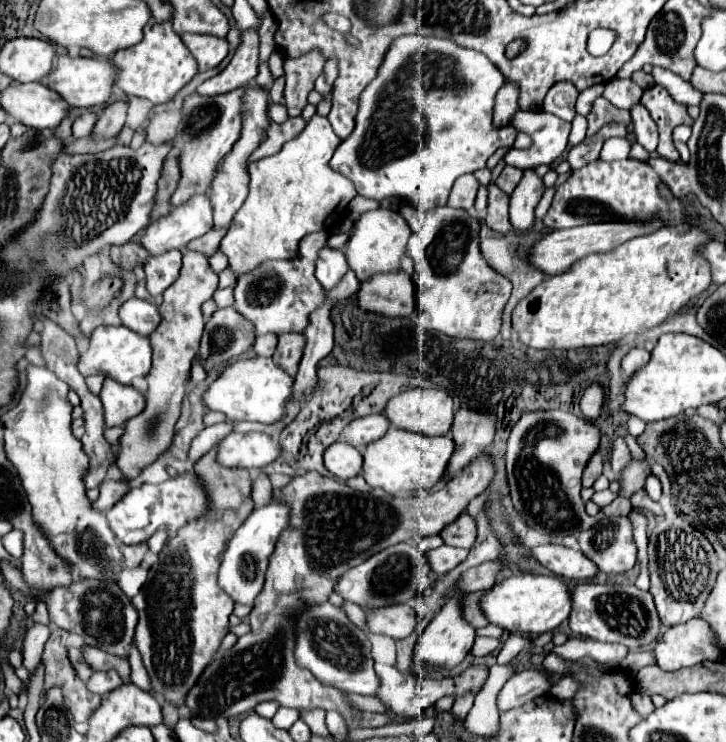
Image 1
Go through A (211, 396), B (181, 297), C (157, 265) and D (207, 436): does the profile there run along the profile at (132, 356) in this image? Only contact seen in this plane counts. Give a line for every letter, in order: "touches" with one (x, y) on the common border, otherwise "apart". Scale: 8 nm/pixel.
A: apart
B: touches (151, 357)
C: apart
D: apart

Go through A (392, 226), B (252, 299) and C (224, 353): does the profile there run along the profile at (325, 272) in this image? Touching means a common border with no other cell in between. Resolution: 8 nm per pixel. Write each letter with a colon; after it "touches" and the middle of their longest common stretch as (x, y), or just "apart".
A: touches (345, 259)
B: touches (315, 269)
C: apart

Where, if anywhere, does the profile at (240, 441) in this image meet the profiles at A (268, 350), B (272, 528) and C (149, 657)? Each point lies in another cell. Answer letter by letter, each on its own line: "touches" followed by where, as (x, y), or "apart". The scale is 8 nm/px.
A: apart
B: apart
C: touches (229, 466)

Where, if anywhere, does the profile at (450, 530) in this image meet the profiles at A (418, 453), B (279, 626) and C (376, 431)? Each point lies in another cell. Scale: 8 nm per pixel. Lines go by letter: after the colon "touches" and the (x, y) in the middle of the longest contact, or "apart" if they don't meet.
A: apart
B: touches (451, 522)
C: apart

